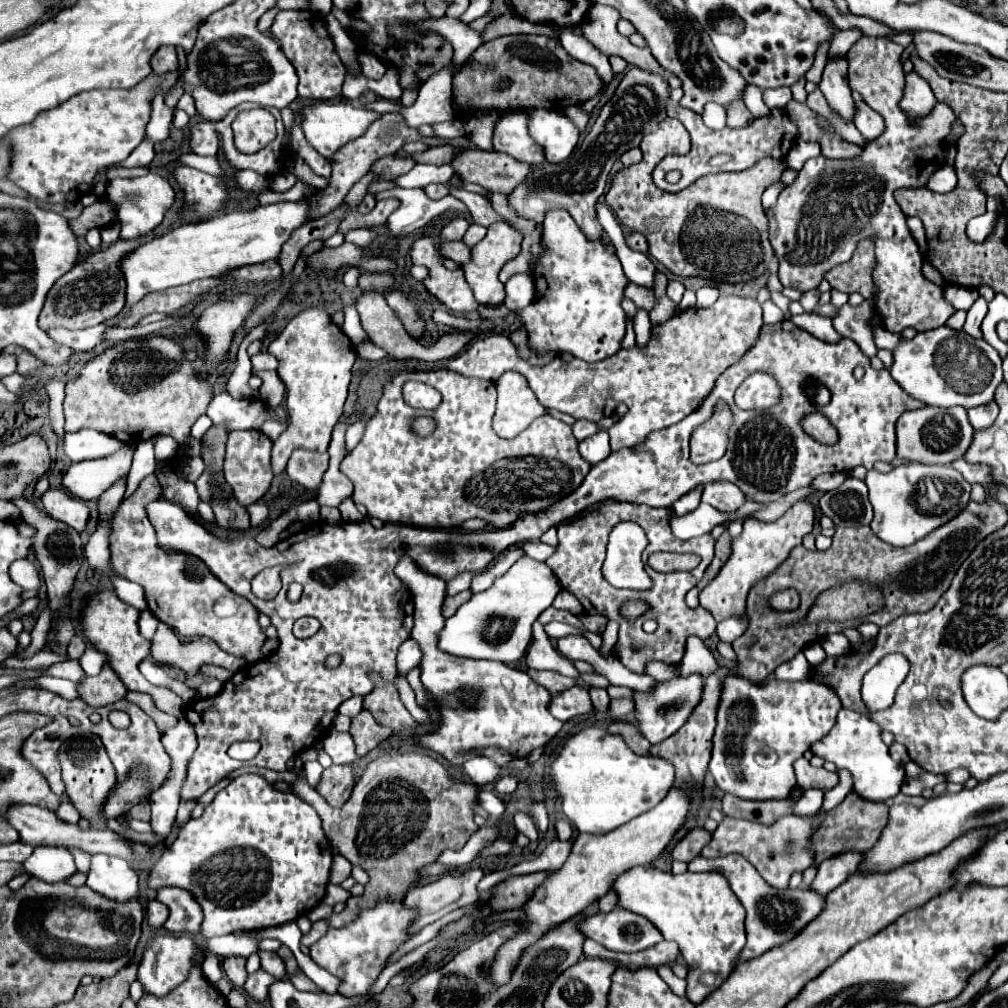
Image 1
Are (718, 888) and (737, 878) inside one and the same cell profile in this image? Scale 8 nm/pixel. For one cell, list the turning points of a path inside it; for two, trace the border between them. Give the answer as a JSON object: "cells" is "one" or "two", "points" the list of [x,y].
{"cells":"two","points":[[688,871],[693,873],[721,874],[726,878],[732,892],[736,894],[743,909],[745,909],[747,942],[737,961],[735,961],[735,965]]}

